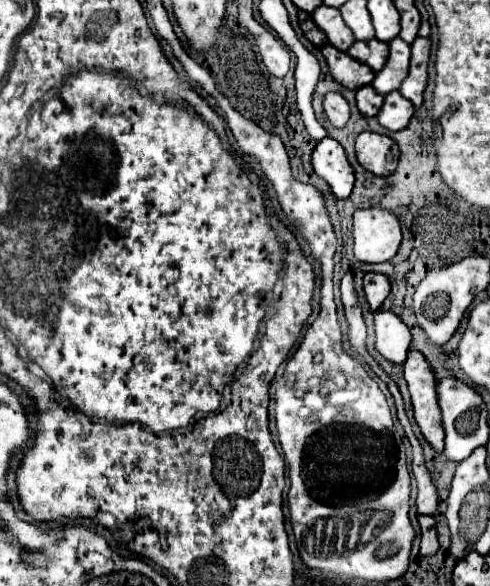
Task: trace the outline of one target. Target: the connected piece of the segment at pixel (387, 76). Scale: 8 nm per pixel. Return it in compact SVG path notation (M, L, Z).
M395 37L389 43L389 49L391 51L389 51L389 59L387 59L385 67L375 75L375 79L371 83L379 95L387 95L387 93L399 89L409 71L411 45L405 43L401 37Z

